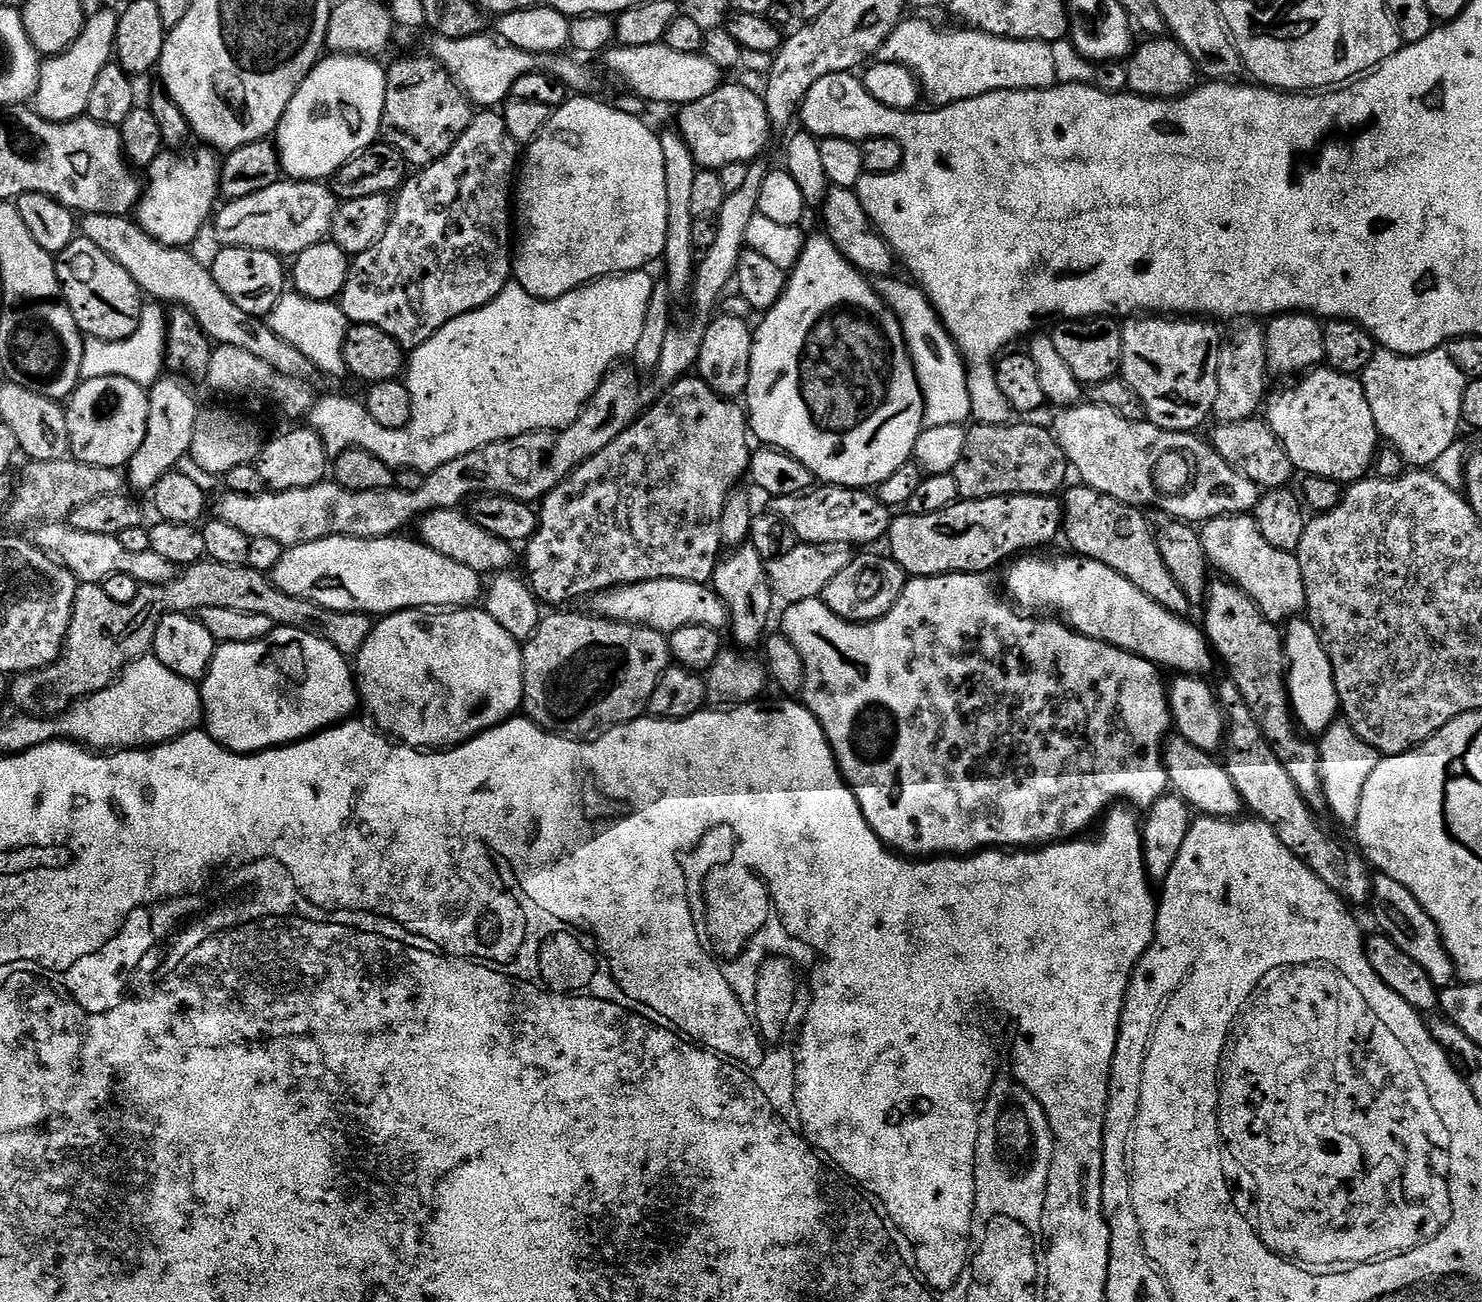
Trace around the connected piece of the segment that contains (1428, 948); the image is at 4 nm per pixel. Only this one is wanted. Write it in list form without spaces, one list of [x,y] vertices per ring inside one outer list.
[[[1377,875],[1372,882],[1371,908],[1376,915],[1376,924],[1380,927],[1377,929],[1389,936],[1395,944],[1402,946],[1402,950],[1406,950],[1406,954],[1410,954],[1410,958],[1414,958],[1414,962],[1418,962],[1418,966],[1430,974],[1436,988],[1443,990],[1457,983],[1454,962],[1442,942],[1438,926],[1434,926],[1430,914],[1422,910],[1418,898],[1414,898],[1414,894],[1410,894],[1402,882],[1394,882],[1394,878],[1389,876]]]

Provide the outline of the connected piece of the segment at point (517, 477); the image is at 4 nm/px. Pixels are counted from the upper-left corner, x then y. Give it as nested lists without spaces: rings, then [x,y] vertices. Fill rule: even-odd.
[[[617,366],[604,375],[604,381],[569,428],[562,428],[558,432],[527,432],[518,438],[494,442],[490,446],[482,446],[482,450],[462,454],[462,458],[454,458],[454,462],[446,462],[446,466],[438,466],[438,470],[427,473],[419,490],[407,492],[394,487],[386,490],[351,492],[335,482],[321,482],[314,486],[285,492],[265,490],[257,496],[225,491],[224,497],[216,504],[215,519],[230,522],[230,526],[242,530],[242,534],[246,534],[253,541],[273,540],[274,543],[284,544],[280,546],[289,549],[331,536],[349,536],[359,540],[377,540],[383,536],[394,536],[403,533],[405,531],[403,528],[411,520],[419,521],[429,512],[436,510],[459,509],[478,496],[509,496],[515,500],[539,502],[547,492],[560,485],[579,464],[585,464],[587,460],[594,458],[598,450],[606,450],[606,446],[610,446],[610,442],[614,442],[614,438],[618,438],[618,434],[629,428],[640,417],[641,411],[649,407],[654,392],[648,388],[640,388],[641,377],[631,367],[630,369],[624,367],[628,366]]]

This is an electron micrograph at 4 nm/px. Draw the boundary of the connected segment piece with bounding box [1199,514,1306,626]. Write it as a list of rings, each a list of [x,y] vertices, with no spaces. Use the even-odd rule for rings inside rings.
[[[1255,515],[1219,516],[1207,521],[1199,533],[1209,565],[1215,571],[1217,568],[1223,579],[1231,580],[1243,590],[1271,624],[1283,625],[1305,611],[1306,586],[1302,582],[1300,559],[1291,552],[1274,550],[1274,546],[1262,538]]]

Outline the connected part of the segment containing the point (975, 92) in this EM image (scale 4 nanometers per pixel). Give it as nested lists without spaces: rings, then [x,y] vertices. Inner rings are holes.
[[[901,19],[896,25],[895,30],[890,33],[888,38],[882,42],[878,53],[878,60],[881,64],[900,64],[903,68],[908,68],[916,77],[916,83],[920,85],[920,91],[925,101],[929,100],[929,105],[943,106],[945,104],[953,104],[954,102],[962,102],[970,98],[978,98],[987,92],[1013,92],[1014,90],[1042,90],[1043,88],[1055,88],[1058,83],[1056,77],[1056,48],[1051,44],[1042,42],[1041,40],[1007,40],[1001,36],[991,36],[985,32],[975,30],[960,30],[964,32],[947,32],[944,28],[935,28],[928,20],[908,20]]]

